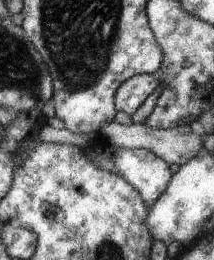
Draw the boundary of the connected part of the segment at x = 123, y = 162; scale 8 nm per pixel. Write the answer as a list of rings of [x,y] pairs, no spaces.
[[[98,136],[93,145],[86,147],[84,152],[97,161],[97,164],[113,173],[121,174],[134,188],[138,189],[148,206],[153,205],[161,198],[162,194],[168,190],[170,178],[173,178],[170,172],[170,166],[158,155],[146,149],[125,149],[120,146],[108,144],[106,138]]]

